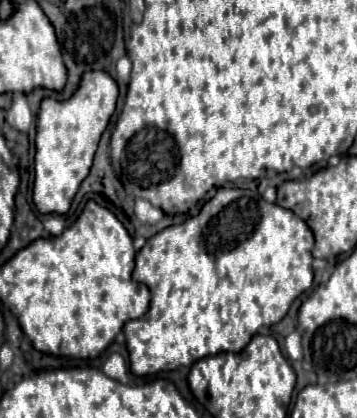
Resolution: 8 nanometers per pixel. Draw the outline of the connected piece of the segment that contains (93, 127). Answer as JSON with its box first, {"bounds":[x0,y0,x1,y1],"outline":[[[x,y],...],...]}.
{"bounds":[32,73,118,213],"outline":[[[84,73],[80,89],[68,101],[44,99],[38,113],[38,135],[36,135],[36,159],[34,159],[34,191],[32,199],[40,213],[68,213],[74,195],[78,193],[82,181],[88,177],[98,141],[108,127],[108,121],[116,109],[118,85],[116,81],[102,73]]]}

